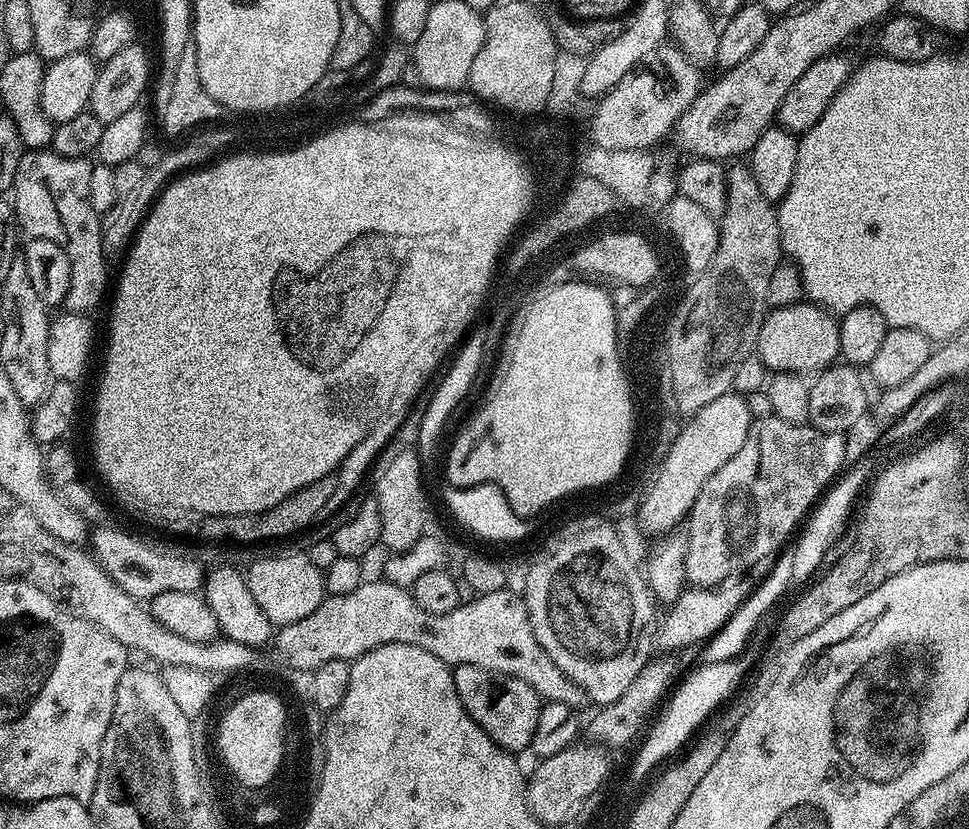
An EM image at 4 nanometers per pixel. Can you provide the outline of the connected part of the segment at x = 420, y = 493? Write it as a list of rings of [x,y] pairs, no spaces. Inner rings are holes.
[[[393,442],[380,451],[370,472],[370,484],[374,499],[380,507],[382,530],[380,539],[393,553],[407,552],[422,535],[423,522],[430,512],[428,496],[424,493],[425,477],[422,475],[420,458],[415,447]]]

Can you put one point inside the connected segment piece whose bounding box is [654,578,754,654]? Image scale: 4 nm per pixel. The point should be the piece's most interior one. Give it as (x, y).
(695, 617)

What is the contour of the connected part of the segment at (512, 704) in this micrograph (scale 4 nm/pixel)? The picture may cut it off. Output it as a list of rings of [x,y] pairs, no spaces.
[[[469,664],[455,665],[455,667],[452,668],[452,677],[454,678],[454,686],[458,690],[458,698],[466,710],[466,714],[470,714],[472,721],[474,721],[499,748],[504,748],[513,754],[520,754],[523,748],[525,751],[525,749],[531,745],[532,739],[534,738],[534,726],[538,726],[538,714],[540,713],[542,701],[538,693],[535,692],[529,684],[513,676],[503,676],[501,672],[491,672],[485,668],[470,666]]]

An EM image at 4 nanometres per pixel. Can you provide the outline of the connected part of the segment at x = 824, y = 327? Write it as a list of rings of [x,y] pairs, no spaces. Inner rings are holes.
[[[797,302],[767,313],[756,339],[755,355],[773,373],[815,374],[837,363],[840,356],[840,326],[837,317],[811,302]]]

